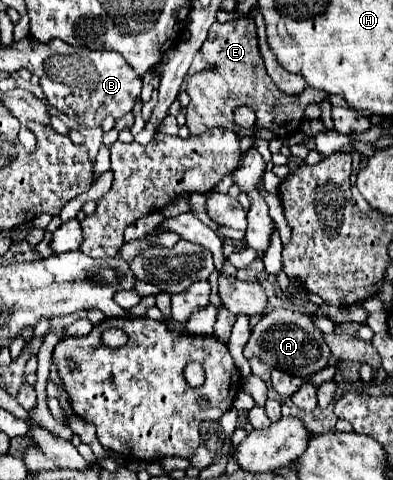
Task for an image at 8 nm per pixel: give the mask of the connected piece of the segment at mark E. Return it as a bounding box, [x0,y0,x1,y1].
[186,19,306,137]

